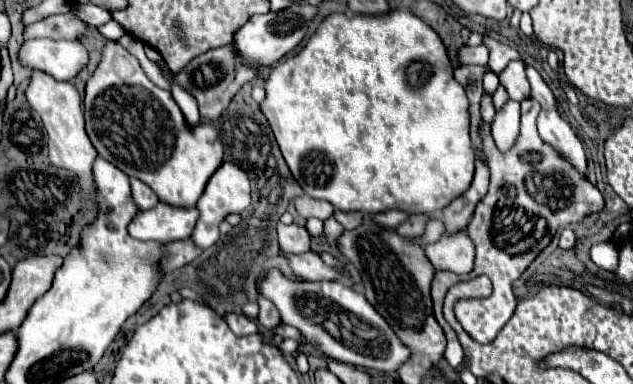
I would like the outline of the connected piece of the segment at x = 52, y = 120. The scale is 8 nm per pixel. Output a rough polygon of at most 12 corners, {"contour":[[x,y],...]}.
{"contour":[[32,70],[26,100],[48,132],[50,162],[96,192],[96,150],[70,82]]}

